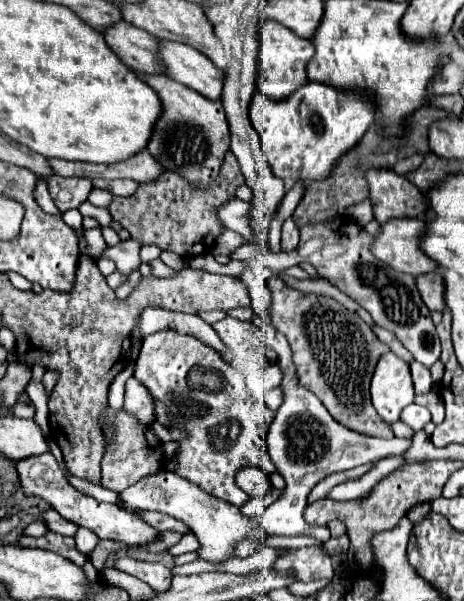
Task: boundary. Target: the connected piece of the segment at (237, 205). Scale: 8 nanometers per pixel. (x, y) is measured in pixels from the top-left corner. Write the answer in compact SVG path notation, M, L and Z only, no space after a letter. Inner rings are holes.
M235 198L219 208L219 220L229 230L241 234L245 242L251 242L251 224L247 224L247 208L251 208L251 202Z

